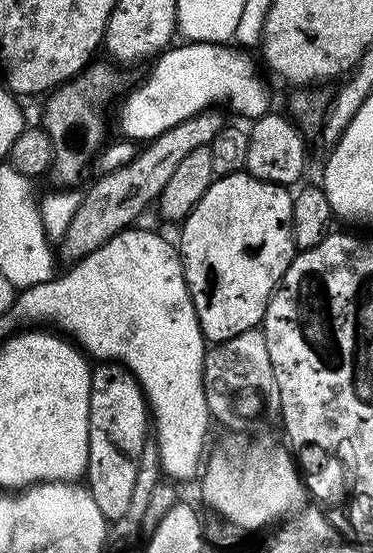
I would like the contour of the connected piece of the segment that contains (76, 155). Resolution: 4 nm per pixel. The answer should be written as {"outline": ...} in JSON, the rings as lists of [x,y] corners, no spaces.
{"outline":[[[96,61],[94,64],[88,65],[83,73],[79,74],[69,82],[63,83],[61,86],[55,87],[46,95],[47,103],[43,106],[43,119],[41,125],[43,130],[49,132],[49,136],[53,140],[53,164],[51,165],[49,174],[50,177],[55,177],[60,187],[71,188],[76,185],[78,178],[88,173],[92,160],[95,159],[95,153],[105,145],[108,141],[107,135],[107,118],[103,113],[106,112],[106,102],[118,92],[122,91],[123,78],[114,70],[114,65],[106,66],[105,63]]]}

